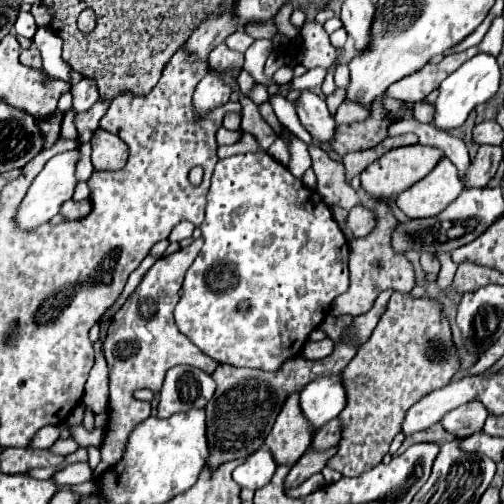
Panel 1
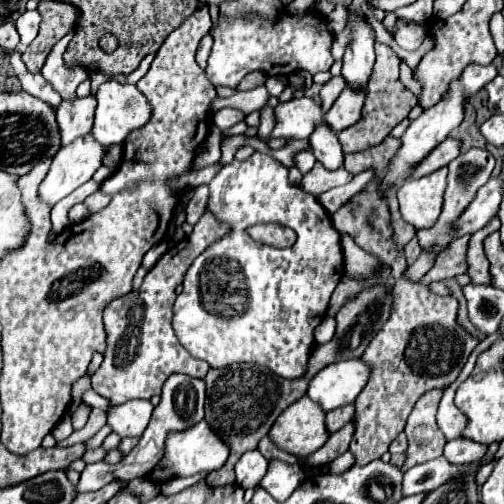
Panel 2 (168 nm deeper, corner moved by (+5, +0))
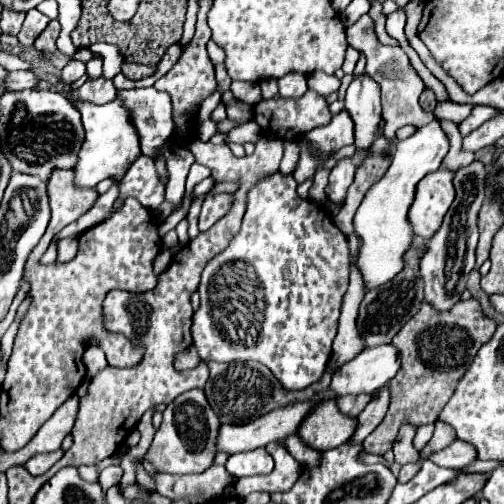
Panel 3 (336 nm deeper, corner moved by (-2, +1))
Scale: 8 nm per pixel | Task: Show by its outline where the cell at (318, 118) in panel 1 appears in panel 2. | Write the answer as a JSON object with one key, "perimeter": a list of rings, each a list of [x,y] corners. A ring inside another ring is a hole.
{"perimeter":[[[325,121],[315,125],[313,133],[309,135],[309,149],[313,151],[317,161],[321,161],[327,169],[337,169],[343,163],[343,153],[337,141],[337,133],[333,133],[333,129],[325,125]]]}

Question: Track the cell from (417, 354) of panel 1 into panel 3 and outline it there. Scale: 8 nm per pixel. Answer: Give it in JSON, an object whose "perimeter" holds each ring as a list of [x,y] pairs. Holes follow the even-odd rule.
{"perimeter":[[[474,298],[462,300],[450,312],[442,314],[438,314],[430,304],[422,302],[420,312],[410,322],[406,322],[392,340],[392,344],[402,354],[402,368],[390,380],[390,408],[378,428],[364,440],[364,450],[382,456],[392,448],[392,440],[404,422],[412,422],[414,426],[436,422],[438,412],[454,394],[456,382],[468,370],[484,342],[492,338],[496,326],[498,324],[482,312],[480,302]]]}

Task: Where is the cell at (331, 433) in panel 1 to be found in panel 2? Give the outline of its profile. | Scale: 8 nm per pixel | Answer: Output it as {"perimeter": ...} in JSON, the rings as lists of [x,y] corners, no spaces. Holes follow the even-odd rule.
{"perimeter":[[[347,405],[343,409],[335,409],[333,413],[327,413],[325,425],[327,425],[327,433],[335,433],[337,429],[341,429],[345,423],[349,423],[353,419],[353,405]]]}

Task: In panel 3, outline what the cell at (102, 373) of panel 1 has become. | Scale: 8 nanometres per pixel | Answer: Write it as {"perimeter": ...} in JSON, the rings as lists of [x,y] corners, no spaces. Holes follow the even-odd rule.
{"perimeter":[[[36,454],[36,456],[32,456],[32,458],[24,464],[24,468],[26,468],[32,476],[38,476],[38,474],[44,474],[52,464],[54,464],[54,456],[52,456],[52,454]]]}

